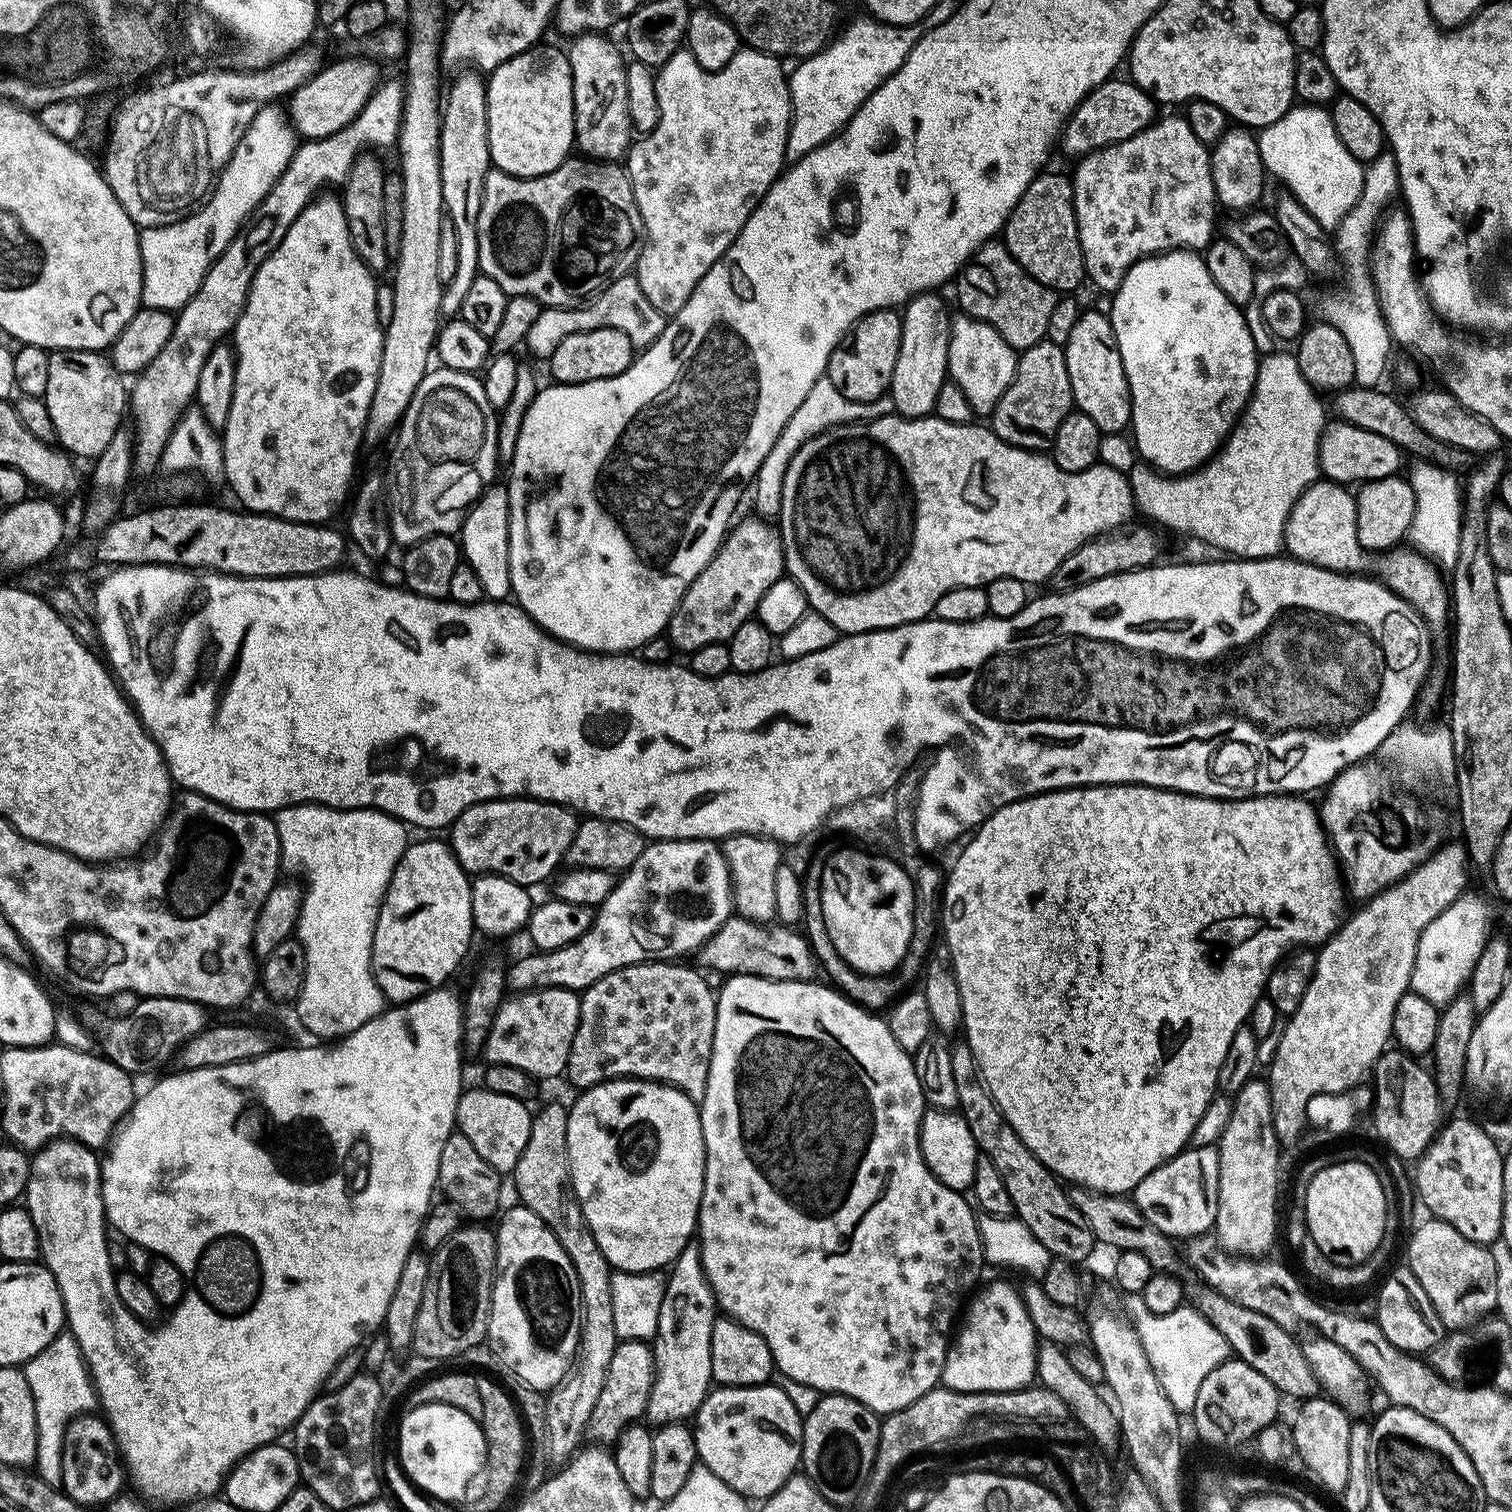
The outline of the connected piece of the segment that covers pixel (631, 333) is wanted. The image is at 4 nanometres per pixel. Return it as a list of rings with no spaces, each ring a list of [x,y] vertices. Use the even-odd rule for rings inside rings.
[[[629,274],[618,278],[613,284],[609,284],[599,295],[589,299],[583,306],[574,308],[543,307],[538,318],[534,320],[534,326],[530,326],[526,348],[529,348],[536,356],[550,358],[554,354],[554,350],[558,350],[558,346],[562,346],[563,340],[570,338],[570,334],[582,334],[599,328],[613,328],[622,330],[622,334],[626,334],[626,338],[630,338],[633,349],[643,350],[658,339],[665,323],[664,313],[657,310],[654,302],[650,302],[650,298],[646,298],[646,294],[642,294],[642,286],[638,286],[635,275]]]

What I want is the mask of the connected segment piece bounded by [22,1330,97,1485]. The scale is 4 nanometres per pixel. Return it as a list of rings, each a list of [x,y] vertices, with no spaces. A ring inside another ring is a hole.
[[[64,1330],[55,1336],[37,1356],[30,1358],[22,1368],[30,1394],[34,1398],[36,1415],[36,1463],[35,1471],[51,1484],[60,1484],[62,1474],[62,1452],[64,1431],[80,1413],[84,1413],[84,1404],[88,1400],[97,1400],[96,1389],[88,1374],[84,1355],[72,1333]]]

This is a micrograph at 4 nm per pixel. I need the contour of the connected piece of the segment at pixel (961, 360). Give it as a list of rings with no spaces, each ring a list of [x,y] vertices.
[[[967,314],[959,315],[951,317],[947,375],[951,383],[962,386],[973,413],[988,418],[1016,377],[1018,352],[1009,346],[1002,334],[998,334],[998,330],[994,330],[994,326]]]

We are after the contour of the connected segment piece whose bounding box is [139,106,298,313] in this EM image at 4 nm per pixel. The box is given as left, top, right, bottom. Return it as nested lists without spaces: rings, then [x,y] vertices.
[[[269,106],[258,110],[254,122],[238,142],[230,162],[219,173],[206,203],[196,213],[185,215],[155,228],[140,228],[140,253],[144,285],[140,303],[145,308],[157,308],[175,313],[190,302],[202,286],[212,264],[238,233],[242,225],[266,198],[268,191],[286,170],[298,145],[298,133],[292,127],[285,109]]]

